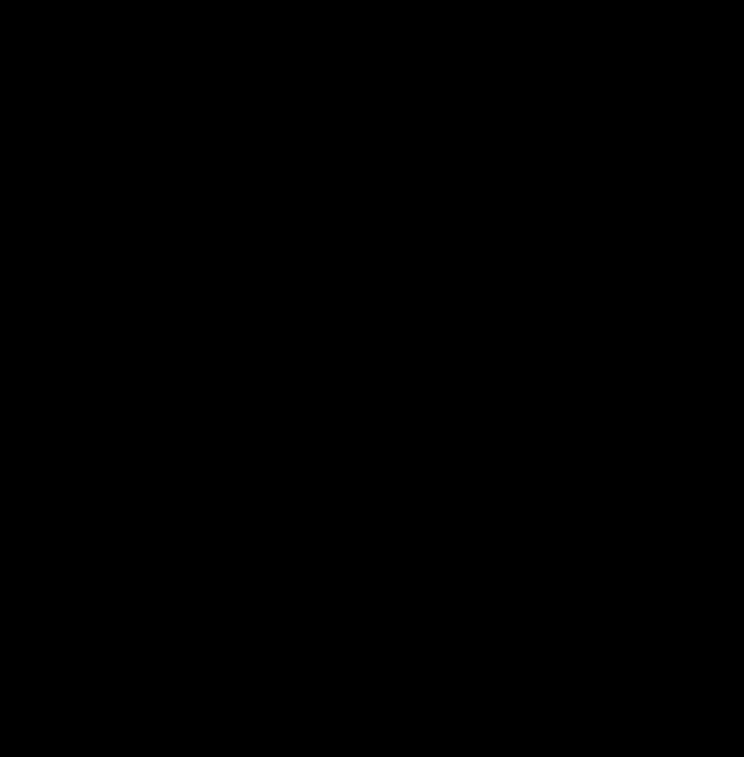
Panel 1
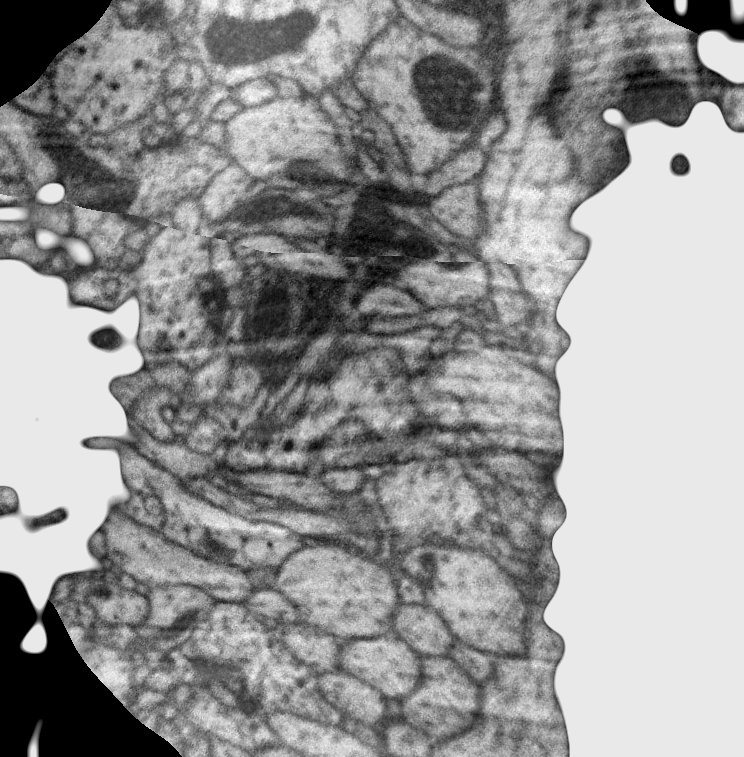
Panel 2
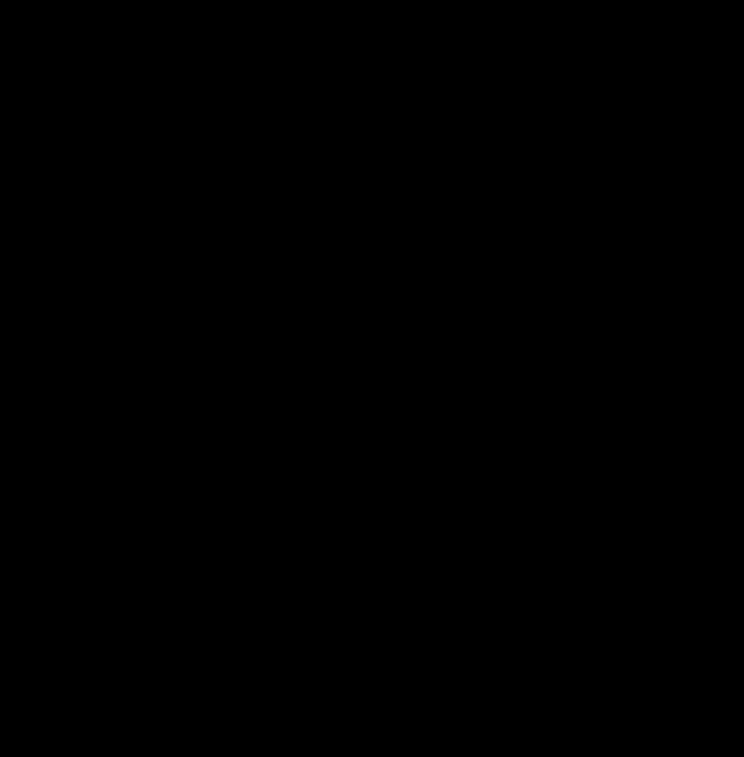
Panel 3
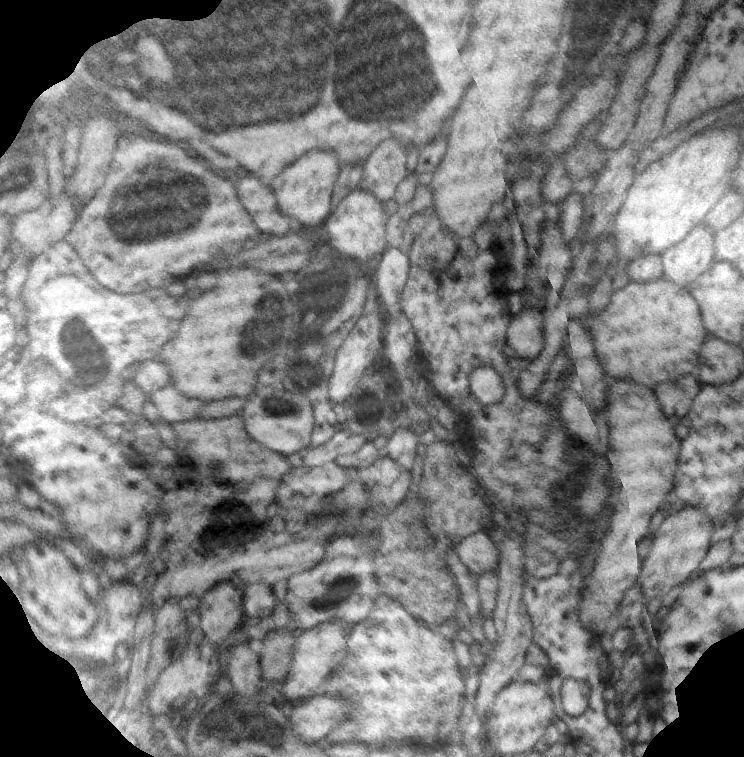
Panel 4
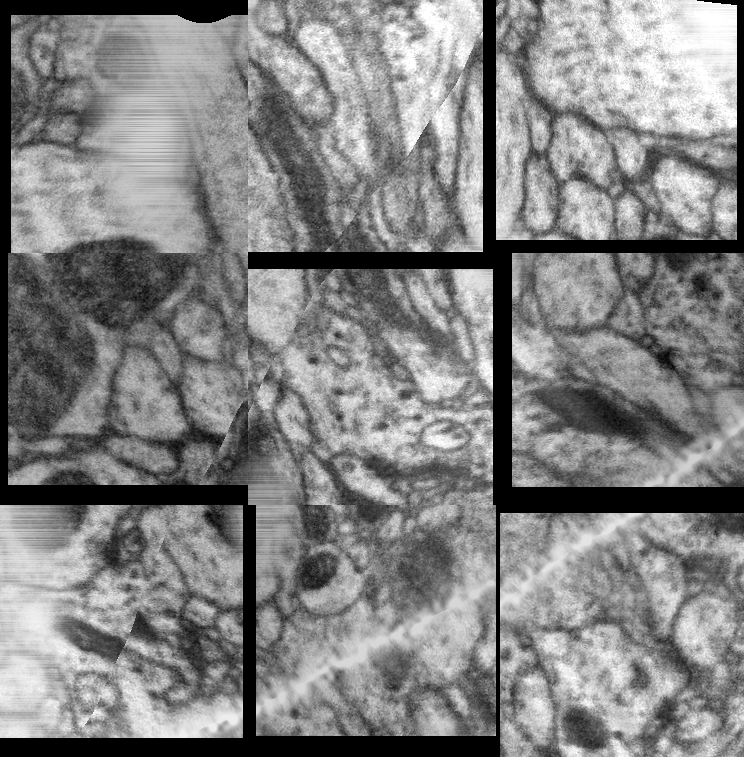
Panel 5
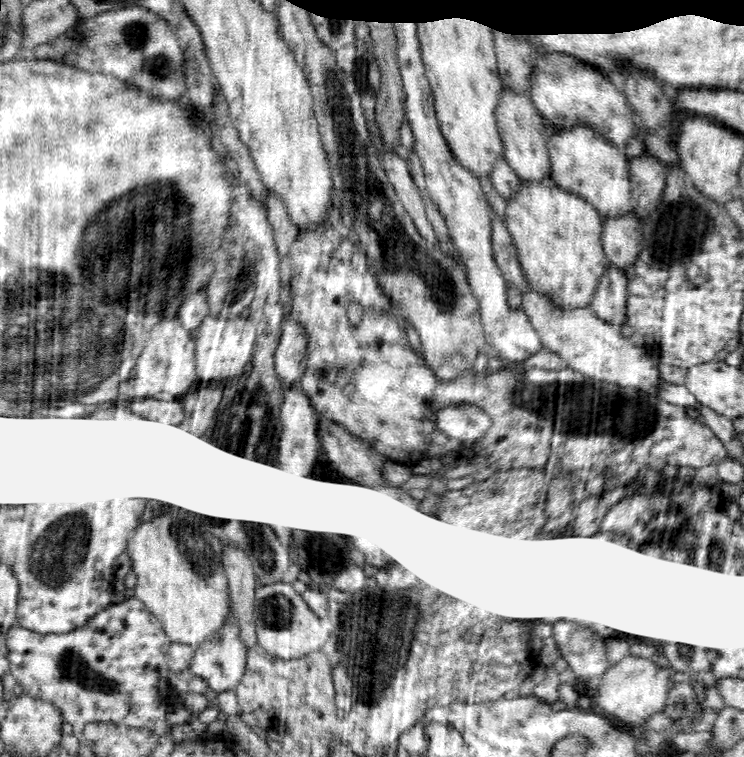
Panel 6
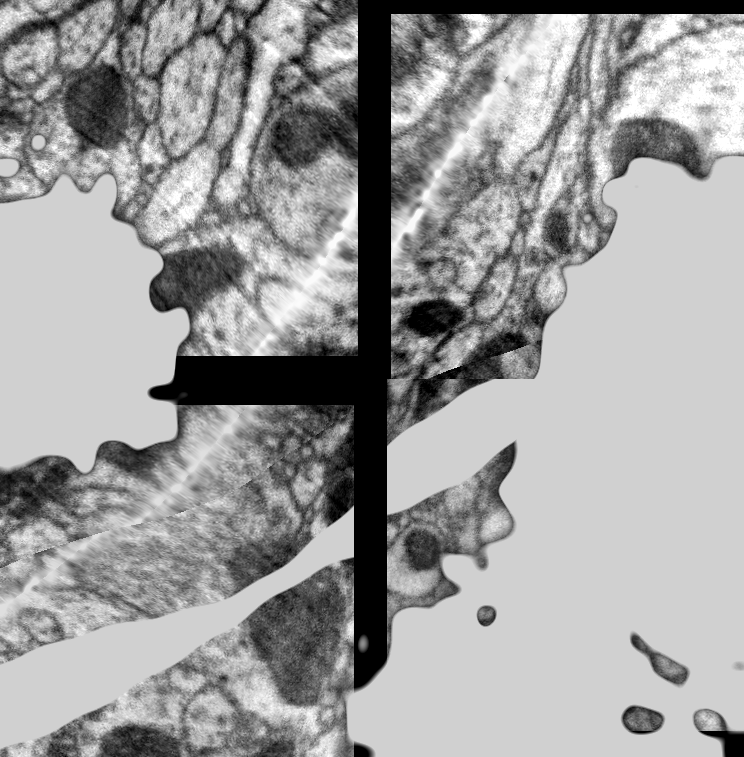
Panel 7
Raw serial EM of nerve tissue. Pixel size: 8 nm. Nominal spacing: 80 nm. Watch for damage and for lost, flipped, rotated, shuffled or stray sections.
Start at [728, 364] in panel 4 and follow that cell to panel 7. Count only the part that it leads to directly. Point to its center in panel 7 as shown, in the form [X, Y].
[146, 93]

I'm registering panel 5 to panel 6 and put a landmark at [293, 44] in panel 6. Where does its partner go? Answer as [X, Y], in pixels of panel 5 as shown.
[258, 132]

